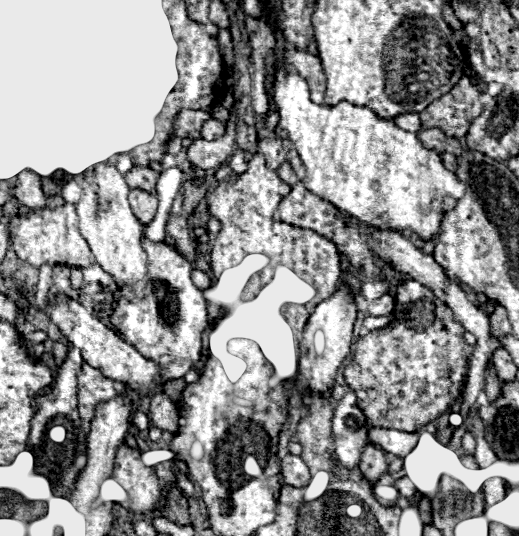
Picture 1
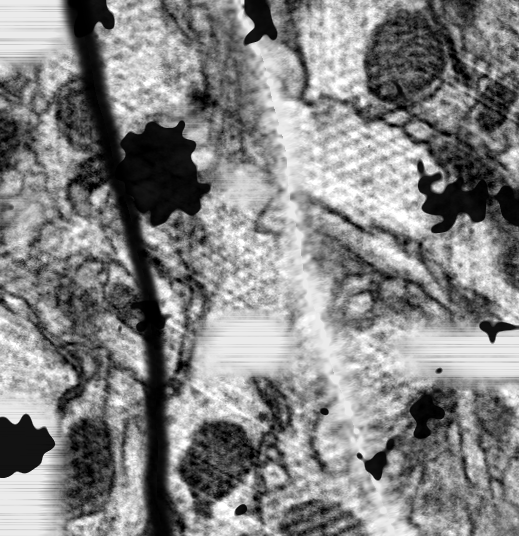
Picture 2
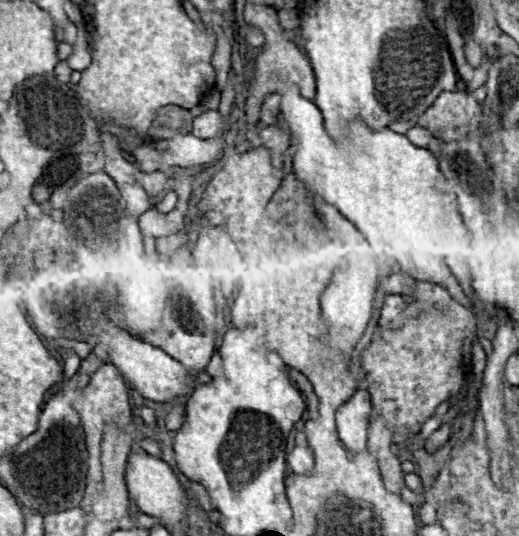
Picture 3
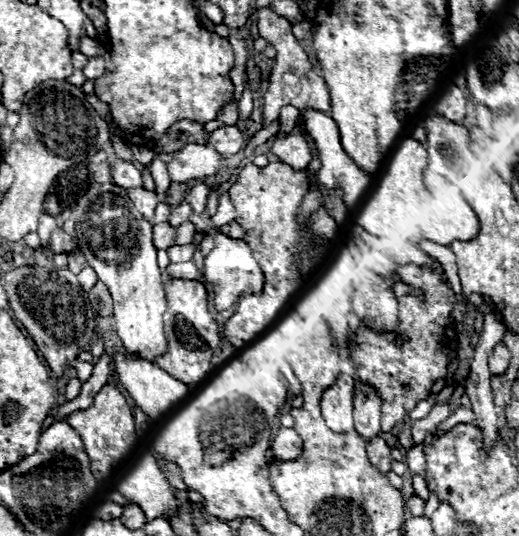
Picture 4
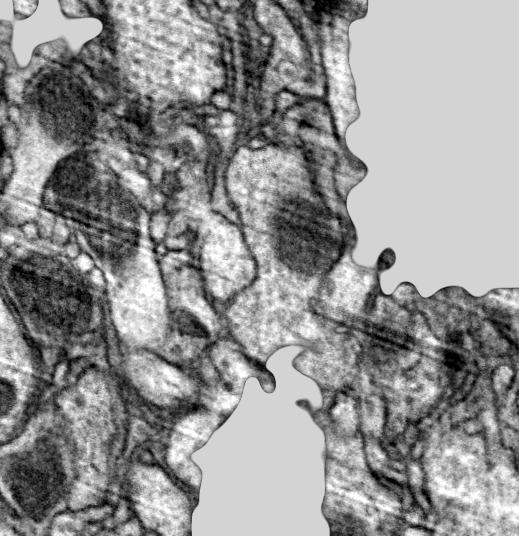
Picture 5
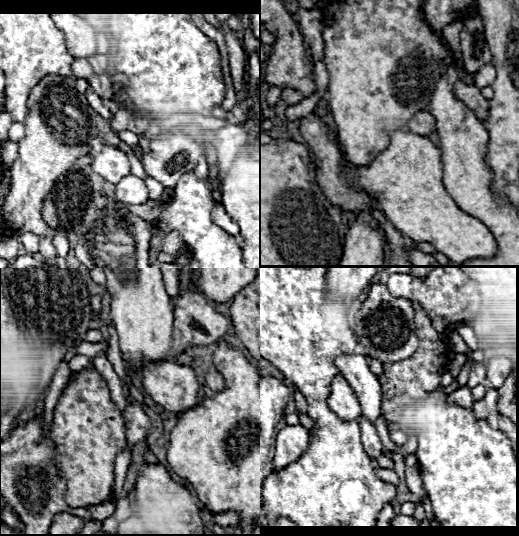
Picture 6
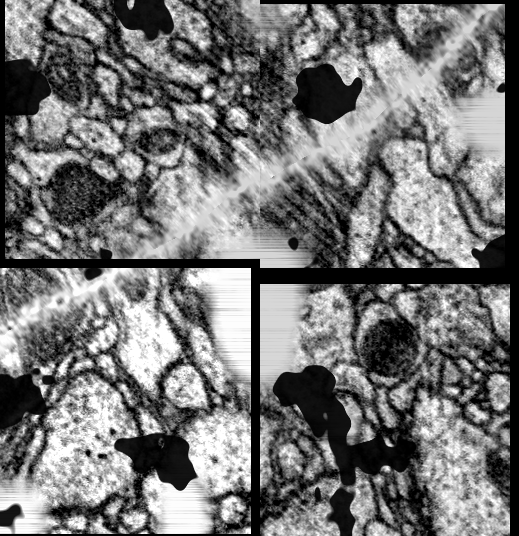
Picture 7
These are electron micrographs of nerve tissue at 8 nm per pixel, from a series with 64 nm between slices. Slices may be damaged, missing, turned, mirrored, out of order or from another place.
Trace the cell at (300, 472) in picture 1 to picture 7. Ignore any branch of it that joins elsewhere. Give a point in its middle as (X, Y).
(292, 460)

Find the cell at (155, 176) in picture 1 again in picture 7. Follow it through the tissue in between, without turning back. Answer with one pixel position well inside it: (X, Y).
(97, 136)

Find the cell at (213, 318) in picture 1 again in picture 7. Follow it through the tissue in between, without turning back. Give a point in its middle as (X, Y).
(193, 207)

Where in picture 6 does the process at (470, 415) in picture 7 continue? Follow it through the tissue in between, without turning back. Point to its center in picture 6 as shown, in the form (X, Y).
(463, 398)

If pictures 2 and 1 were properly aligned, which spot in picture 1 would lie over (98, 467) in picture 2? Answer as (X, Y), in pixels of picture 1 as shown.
(64, 465)

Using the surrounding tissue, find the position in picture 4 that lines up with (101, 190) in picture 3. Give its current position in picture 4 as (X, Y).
(113, 200)

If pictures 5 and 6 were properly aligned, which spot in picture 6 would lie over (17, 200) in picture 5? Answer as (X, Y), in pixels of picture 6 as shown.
(16, 213)

